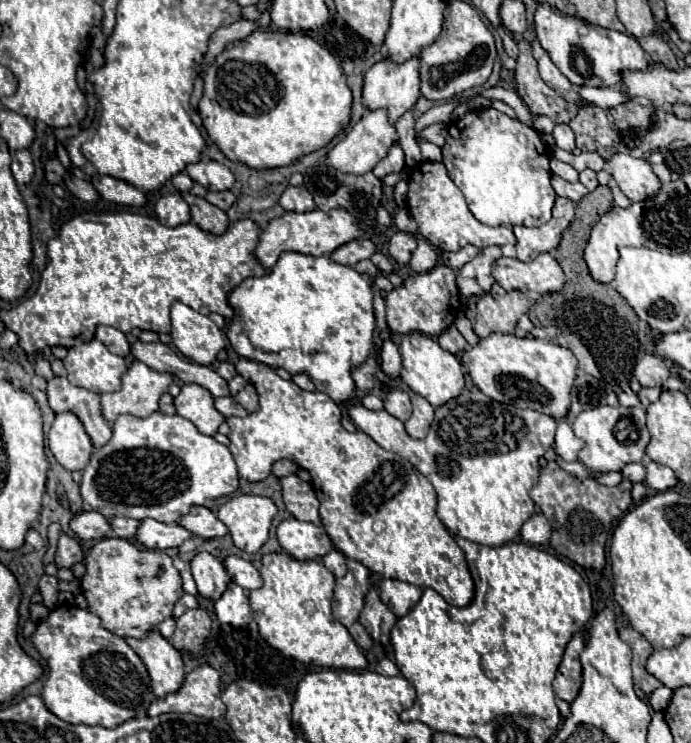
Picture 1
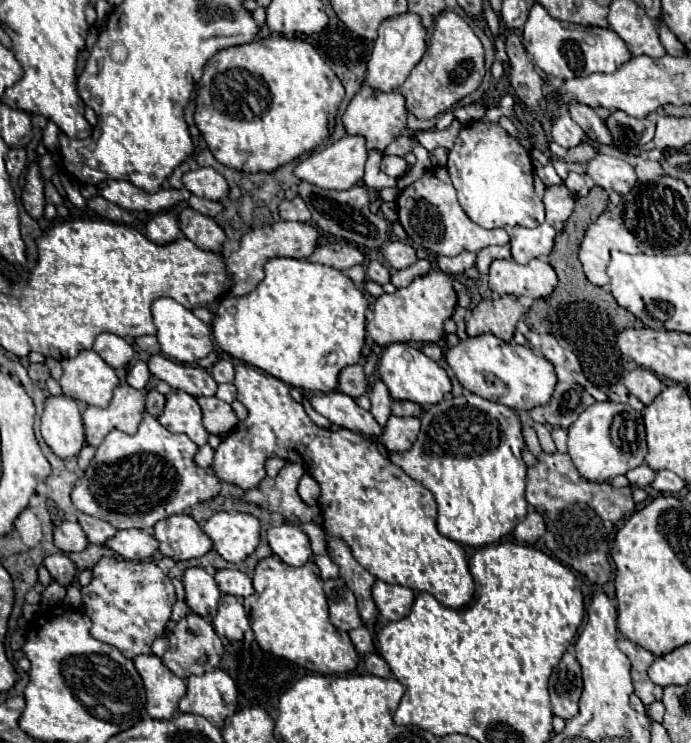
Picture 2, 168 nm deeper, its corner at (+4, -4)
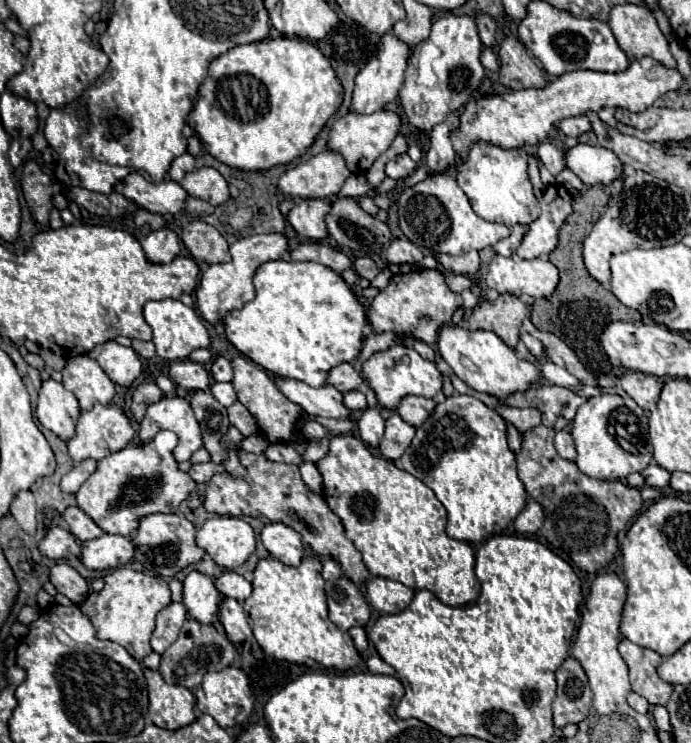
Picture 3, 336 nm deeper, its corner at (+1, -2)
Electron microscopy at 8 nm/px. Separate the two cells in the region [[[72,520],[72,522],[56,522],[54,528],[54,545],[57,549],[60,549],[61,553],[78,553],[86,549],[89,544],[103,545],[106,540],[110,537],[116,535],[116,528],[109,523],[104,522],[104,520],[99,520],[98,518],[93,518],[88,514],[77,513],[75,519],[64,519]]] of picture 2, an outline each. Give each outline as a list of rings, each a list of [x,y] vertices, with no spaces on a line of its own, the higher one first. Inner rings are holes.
[[[77,513],[75,520],[78,521],[79,527],[82,528],[89,544],[103,545],[106,540],[116,535],[116,528],[104,520],[93,518],[88,514]]]
[[[64,519],[64,520],[72,520],[72,522],[56,522],[54,528],[54,545],[57,549],[60,549],[61,553],[78,553],[82,552],[82,550],[86,549],[89,546],[88,539],[86,538],[86,534],[84,534],[81,527],[78,525],[78,521],[75,519]]]

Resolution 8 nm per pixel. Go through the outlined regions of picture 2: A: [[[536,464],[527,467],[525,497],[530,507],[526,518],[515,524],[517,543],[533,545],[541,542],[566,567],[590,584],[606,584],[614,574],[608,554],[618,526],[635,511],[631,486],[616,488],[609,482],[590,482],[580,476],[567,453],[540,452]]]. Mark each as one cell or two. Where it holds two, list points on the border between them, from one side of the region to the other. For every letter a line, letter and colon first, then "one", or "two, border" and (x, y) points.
A: two, border (530, 506), (544, 520), (545, 529), (540, 536), (541, 539)

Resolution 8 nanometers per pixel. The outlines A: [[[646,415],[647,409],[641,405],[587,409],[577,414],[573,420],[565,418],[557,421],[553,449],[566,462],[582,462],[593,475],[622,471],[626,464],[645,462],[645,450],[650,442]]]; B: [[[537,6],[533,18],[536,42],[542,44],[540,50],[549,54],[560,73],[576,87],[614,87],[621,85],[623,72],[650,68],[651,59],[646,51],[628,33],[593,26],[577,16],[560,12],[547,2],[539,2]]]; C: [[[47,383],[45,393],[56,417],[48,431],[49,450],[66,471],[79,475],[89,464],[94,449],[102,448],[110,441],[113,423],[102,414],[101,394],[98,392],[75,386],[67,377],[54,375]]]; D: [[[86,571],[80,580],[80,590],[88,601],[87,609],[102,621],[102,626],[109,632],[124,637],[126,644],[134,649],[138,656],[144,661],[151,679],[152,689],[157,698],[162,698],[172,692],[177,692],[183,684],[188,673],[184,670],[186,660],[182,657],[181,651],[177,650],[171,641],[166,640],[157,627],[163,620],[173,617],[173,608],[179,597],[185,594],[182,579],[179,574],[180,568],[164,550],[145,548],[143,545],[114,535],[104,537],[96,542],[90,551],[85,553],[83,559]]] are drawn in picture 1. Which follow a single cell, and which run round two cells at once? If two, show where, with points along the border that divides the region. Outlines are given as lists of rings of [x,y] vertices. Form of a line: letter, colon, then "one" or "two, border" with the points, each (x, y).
A: two, border (570, 420), (573, 432), (582, 441), (582, 446), (576, 454), (577, 459)
B: one
C: two, border (55, 414), (71, 411), (78, 418), (94, 448)
D: two, border (156, 628), (153, 628), (146, 635), (126, 635), (124, 637)

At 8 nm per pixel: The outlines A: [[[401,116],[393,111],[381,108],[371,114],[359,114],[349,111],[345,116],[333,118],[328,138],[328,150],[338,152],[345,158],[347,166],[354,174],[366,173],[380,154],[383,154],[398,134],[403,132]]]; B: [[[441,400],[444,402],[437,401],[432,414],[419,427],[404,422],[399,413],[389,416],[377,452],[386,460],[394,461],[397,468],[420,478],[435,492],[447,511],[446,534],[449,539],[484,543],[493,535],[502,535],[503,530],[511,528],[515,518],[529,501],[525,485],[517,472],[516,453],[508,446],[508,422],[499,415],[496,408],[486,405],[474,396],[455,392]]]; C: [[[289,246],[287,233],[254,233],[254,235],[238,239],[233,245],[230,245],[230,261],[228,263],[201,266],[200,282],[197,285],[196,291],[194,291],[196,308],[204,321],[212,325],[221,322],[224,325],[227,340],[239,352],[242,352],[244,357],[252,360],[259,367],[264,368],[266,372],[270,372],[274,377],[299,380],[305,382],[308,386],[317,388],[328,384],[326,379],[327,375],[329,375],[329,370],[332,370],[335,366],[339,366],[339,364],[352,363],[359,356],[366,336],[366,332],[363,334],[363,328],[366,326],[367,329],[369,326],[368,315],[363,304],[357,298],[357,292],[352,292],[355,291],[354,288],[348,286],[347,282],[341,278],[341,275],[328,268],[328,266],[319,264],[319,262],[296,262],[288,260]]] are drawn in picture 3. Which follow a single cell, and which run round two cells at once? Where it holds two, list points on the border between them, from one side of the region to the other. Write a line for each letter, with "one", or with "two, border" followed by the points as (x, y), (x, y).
A: one
B: two, border (416, 427), (410, 444), (393, 460)
C: two, border (286, 259), (265, 261), (253, 275), (255, 295), (241, 307), (229, 311), (221, 321)

